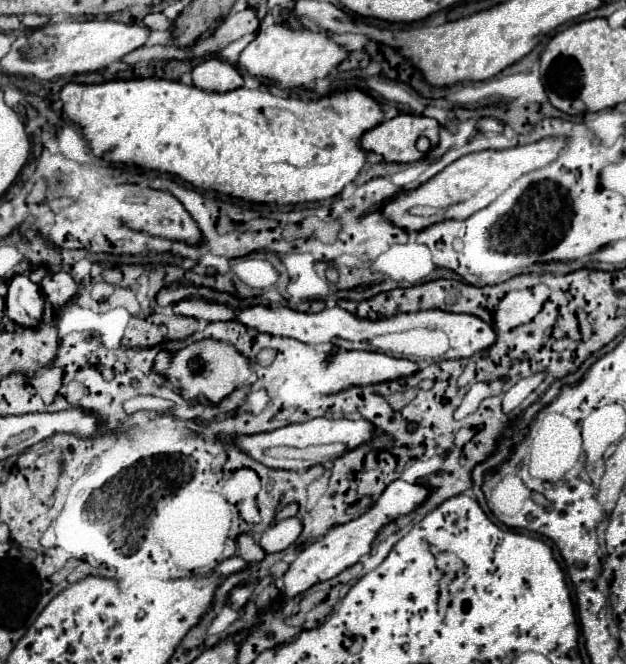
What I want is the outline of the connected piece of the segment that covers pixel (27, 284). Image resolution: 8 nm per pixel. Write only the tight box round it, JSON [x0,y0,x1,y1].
[6,276,44,328]

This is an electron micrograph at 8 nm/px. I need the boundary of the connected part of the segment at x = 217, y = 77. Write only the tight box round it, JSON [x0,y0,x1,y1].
[192,58,244,92]

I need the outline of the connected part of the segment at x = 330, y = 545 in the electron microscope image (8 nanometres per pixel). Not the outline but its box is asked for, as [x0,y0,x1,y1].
[282,478,430,598]

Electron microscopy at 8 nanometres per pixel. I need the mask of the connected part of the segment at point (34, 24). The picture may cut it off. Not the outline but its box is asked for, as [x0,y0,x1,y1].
[22,14,48,28]

